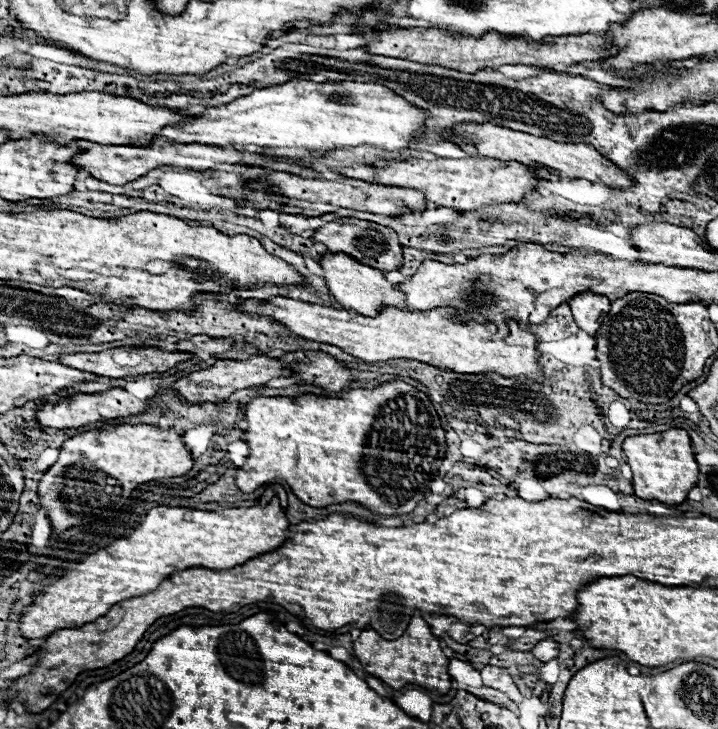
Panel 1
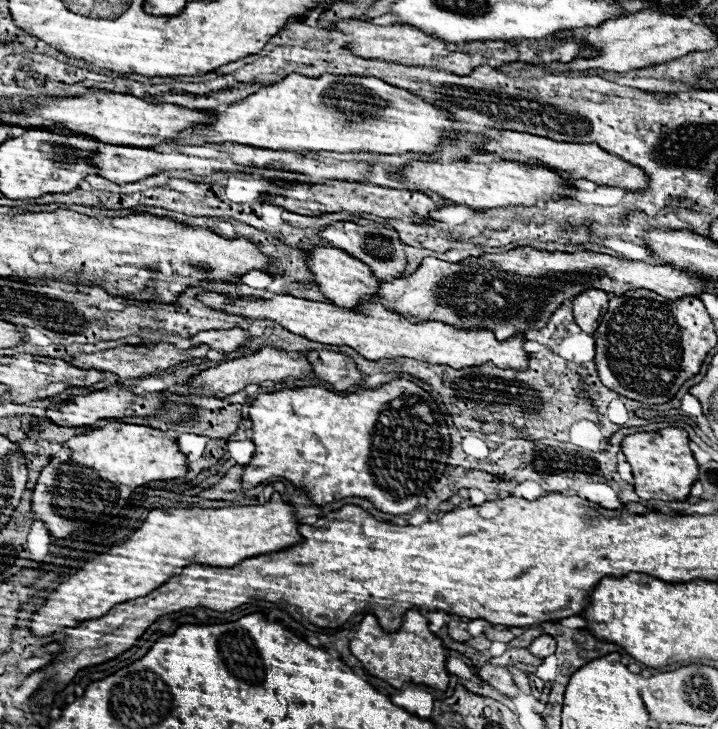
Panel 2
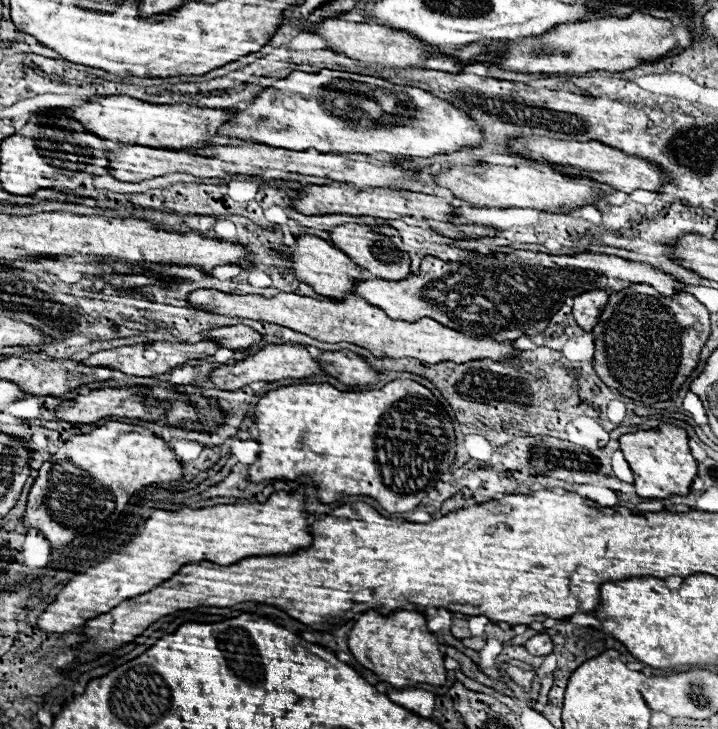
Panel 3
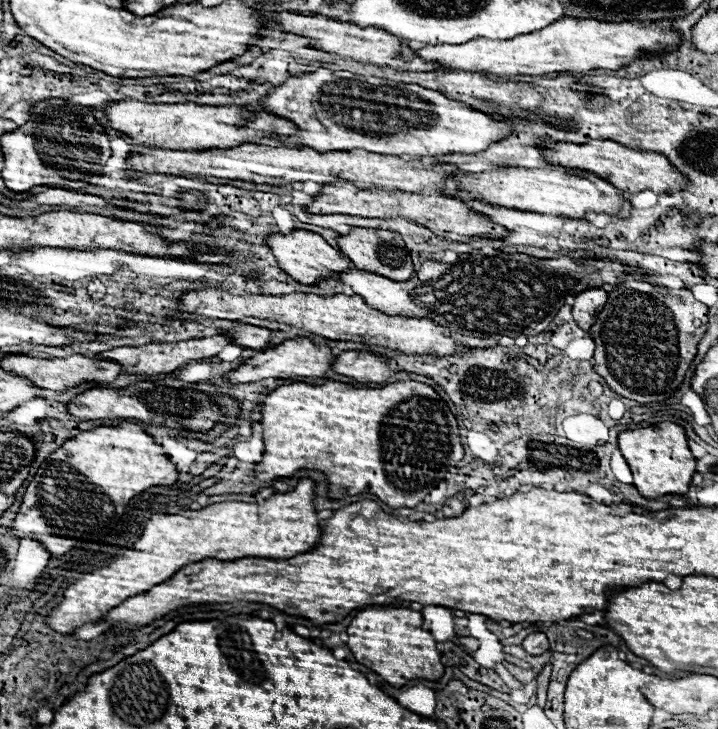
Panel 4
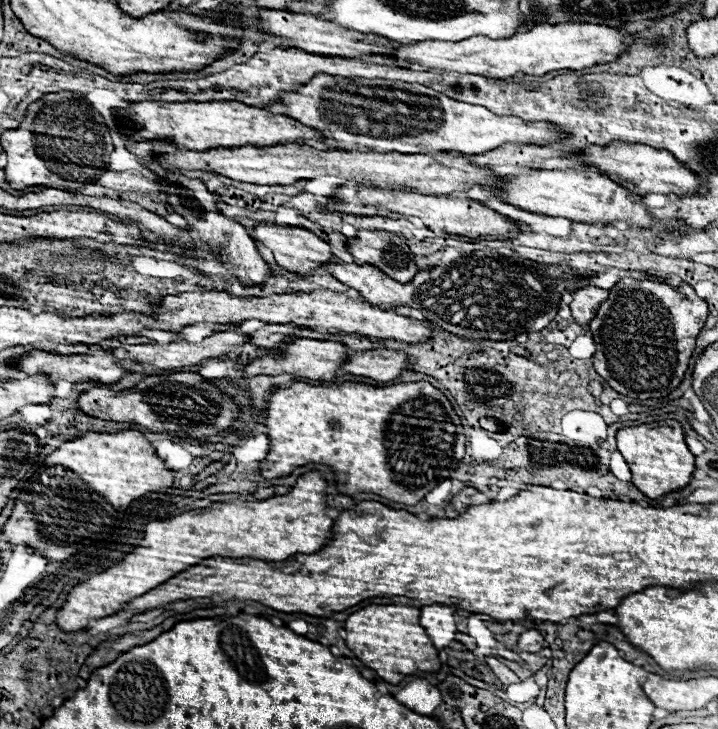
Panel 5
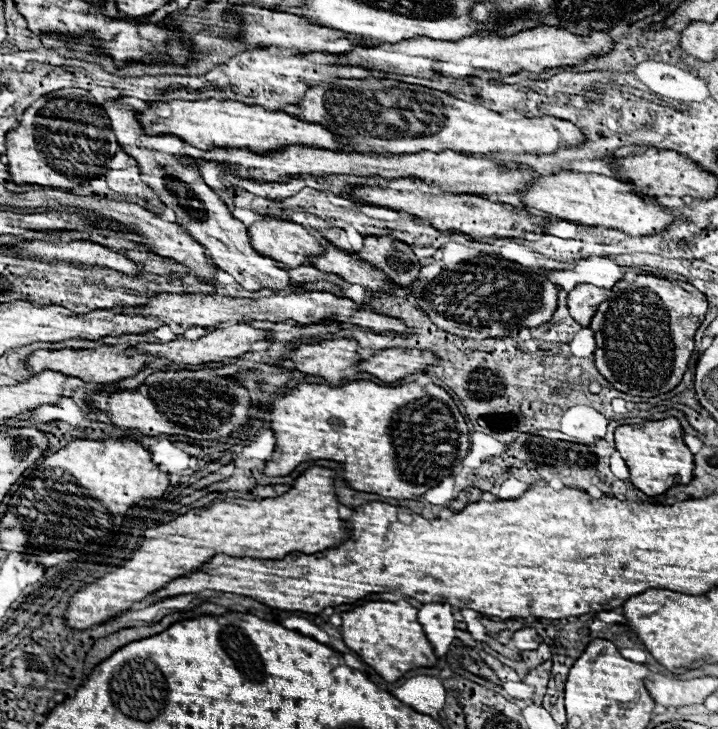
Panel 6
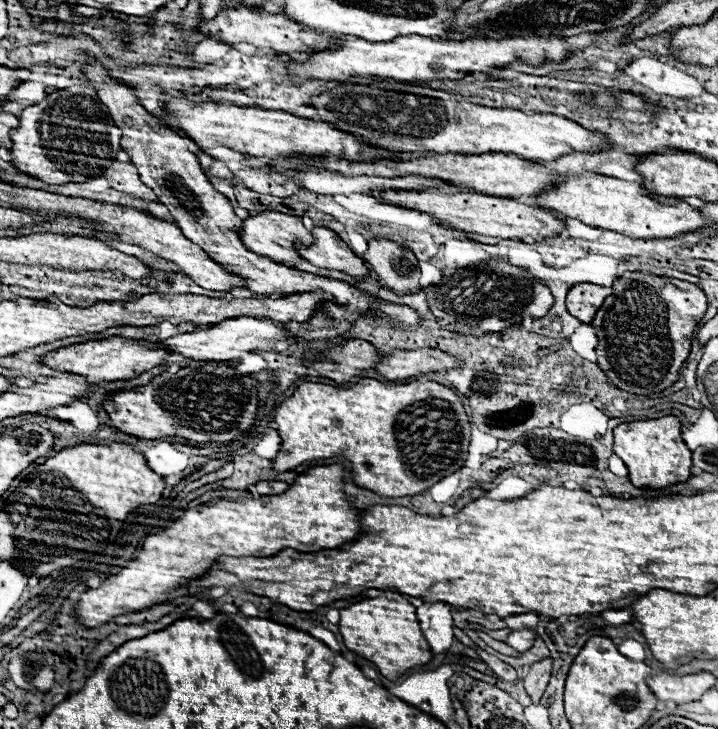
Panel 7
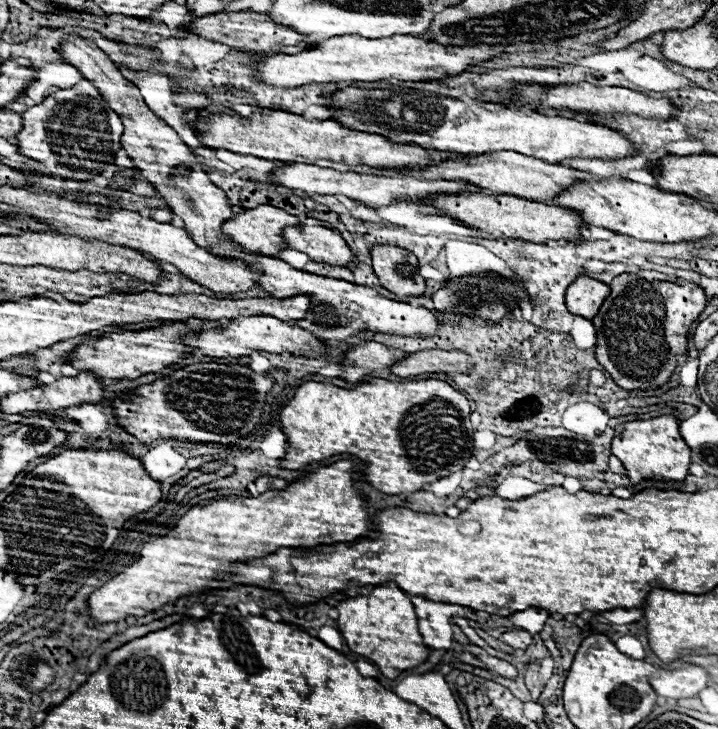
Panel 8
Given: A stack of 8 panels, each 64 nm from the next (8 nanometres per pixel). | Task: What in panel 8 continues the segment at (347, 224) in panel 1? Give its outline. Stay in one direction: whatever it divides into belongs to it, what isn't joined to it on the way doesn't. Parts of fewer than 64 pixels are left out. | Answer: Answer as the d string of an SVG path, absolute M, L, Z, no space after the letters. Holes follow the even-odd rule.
M374 244L370 258L380 284L388 292L406 298L424 294L426 284L418 272L418 260L412 252L392 244Z

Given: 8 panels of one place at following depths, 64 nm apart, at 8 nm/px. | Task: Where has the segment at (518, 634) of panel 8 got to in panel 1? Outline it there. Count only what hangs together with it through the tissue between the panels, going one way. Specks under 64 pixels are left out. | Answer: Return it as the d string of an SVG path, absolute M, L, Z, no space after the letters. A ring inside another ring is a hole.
M552 638L548 640L542 640L536 644L536 648L532 650L532 654L542 660L542 662L550 662L550 660L556 660L558 658L558 642L554 642Z

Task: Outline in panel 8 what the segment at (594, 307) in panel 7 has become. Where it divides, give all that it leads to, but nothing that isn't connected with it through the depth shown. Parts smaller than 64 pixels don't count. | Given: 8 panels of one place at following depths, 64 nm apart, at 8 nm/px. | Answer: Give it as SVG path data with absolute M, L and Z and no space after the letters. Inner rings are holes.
M578 278L566 290L566 306L572 314L592 320L602 302L610 294L610 286L592 278Z

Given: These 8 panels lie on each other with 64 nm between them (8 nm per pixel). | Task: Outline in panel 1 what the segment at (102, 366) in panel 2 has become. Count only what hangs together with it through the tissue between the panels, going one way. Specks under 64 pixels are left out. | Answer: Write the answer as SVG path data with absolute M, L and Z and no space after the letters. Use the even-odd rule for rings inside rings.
M124 346L124 348L114 348L114 350L106 350L106 352L94 352L94 354L62 354L58 358L58 362L68 364L76 370L82 372L92 372L96 376L106 376L106 378L126 378L126 376L144 376L144 374L152 374L152 372L166 372L170 368L174 368L178 362L186 362L188 358L192 358L192 354L188 352L158 352L154 348L136 348L136 346Z

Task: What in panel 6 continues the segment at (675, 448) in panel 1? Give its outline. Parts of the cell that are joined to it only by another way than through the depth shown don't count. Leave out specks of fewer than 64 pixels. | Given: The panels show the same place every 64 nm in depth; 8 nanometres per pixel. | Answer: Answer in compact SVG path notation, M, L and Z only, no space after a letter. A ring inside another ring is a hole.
M676 418L616 428L616 432L614 432L616 450L626 460L626 464L630 468L630 482L638 490L642 490L648 496L658 496L674 486L684 486L692 480L694 454L684 444L682 434L684 432Z

